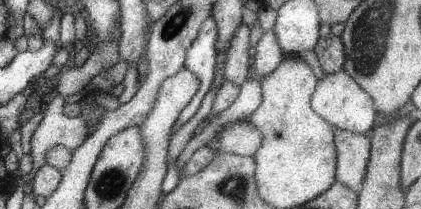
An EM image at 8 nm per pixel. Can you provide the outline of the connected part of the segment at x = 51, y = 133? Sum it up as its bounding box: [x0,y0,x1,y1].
[30,98,88,172]

